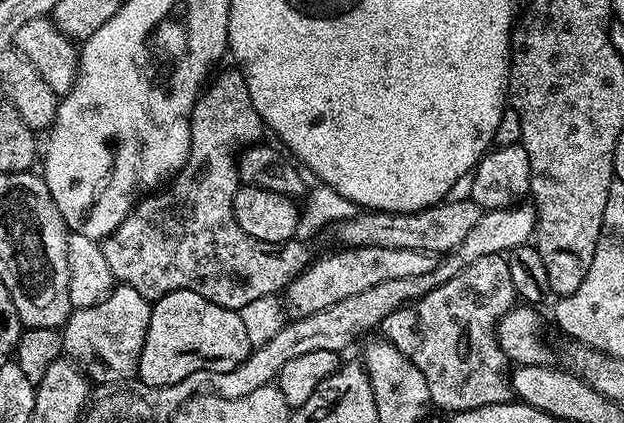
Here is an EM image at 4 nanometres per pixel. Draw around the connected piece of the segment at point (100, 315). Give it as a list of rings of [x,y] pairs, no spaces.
[[[120,284],[114,285],[113,291],[99,304],[95,304],[91,308],[74,310],[69,315],[61,330],[61,348],[64,357],[76,363],[90,383],[120,384],[130,381],[137,373],[139,356],[143,352],[150,309],[150,299],[139,296],[139,292],[135,292],[135,288]]]

